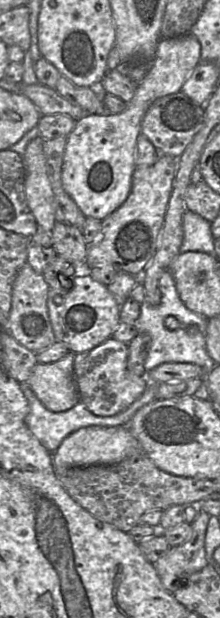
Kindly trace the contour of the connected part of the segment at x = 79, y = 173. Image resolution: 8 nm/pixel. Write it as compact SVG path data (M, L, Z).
M188 34L175 38L161 38L148 74L141 83L137 84L134 97L127 103L127 107L122 113L90 114L77 121L67 137L61 180L64 190L86 217L102 221L127 199L131 190L132 175L136 168L136 143L141 134L144 115L157 99L181 92L185 81L200 62L201 44L195 36Z

